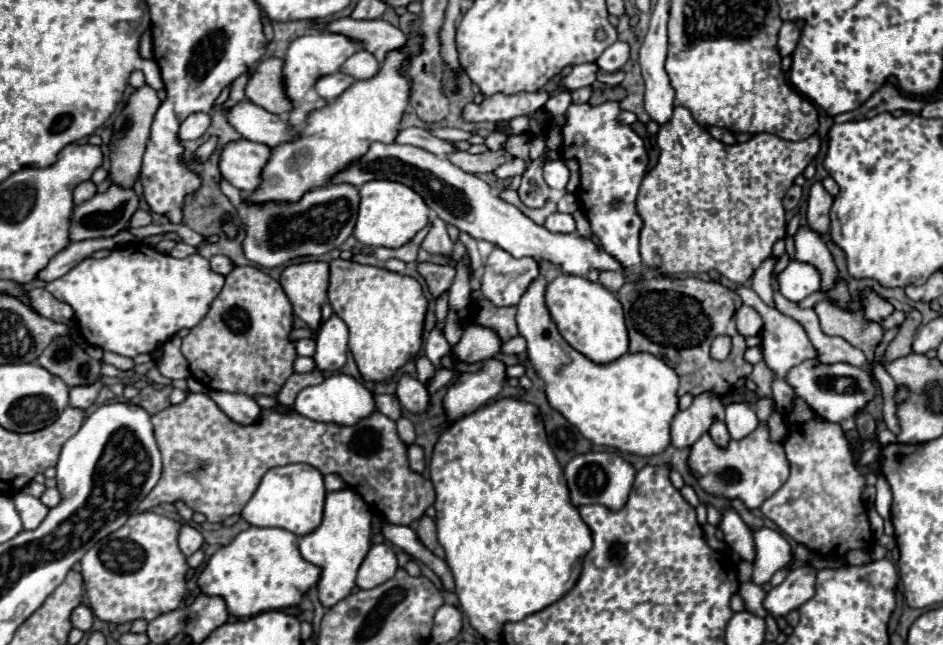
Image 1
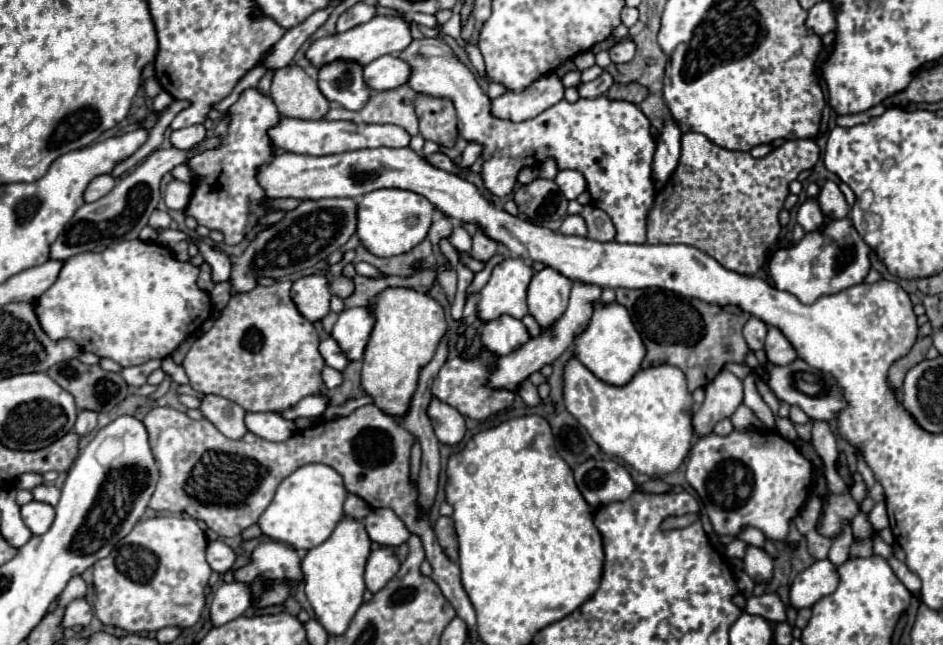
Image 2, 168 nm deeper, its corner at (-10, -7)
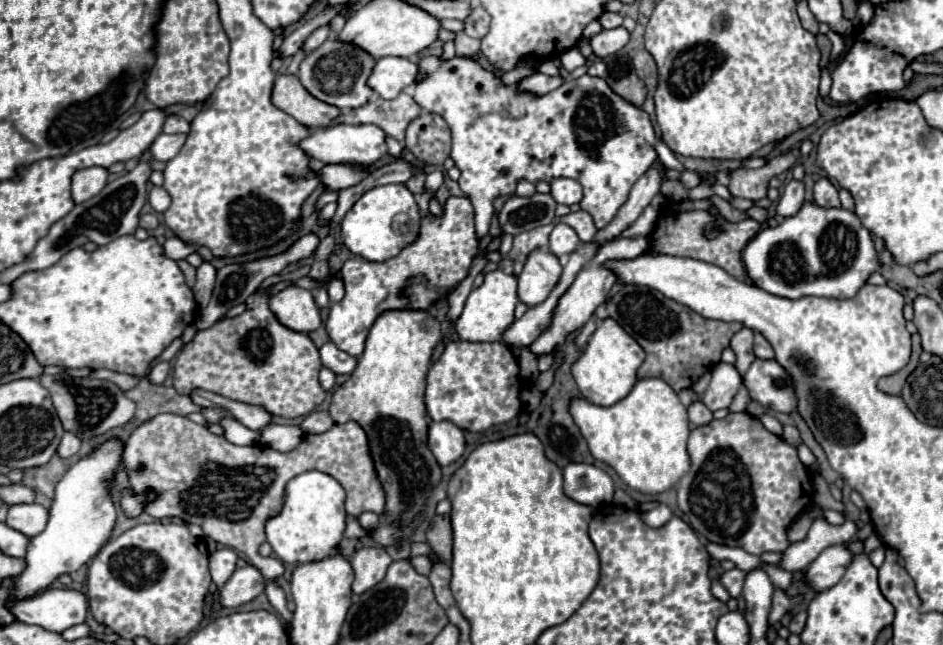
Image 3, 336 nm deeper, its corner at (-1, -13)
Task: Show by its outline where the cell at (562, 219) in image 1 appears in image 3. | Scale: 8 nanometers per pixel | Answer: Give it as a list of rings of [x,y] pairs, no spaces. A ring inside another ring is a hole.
[[[557,223],[555,229],[553,229],[551,235],[549,235],[551,253],[557,255],[557,257],[573,253],[579,245],[581,245],[581,239],[579,239],[577,233],[575,233],[569,225],[565,225],[565,223]]]

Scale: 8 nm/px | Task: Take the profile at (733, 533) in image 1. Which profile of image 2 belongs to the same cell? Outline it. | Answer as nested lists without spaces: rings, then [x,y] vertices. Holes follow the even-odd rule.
[[[754,545],[746,547],[746,555],[744,555],[744,573],[748,573],[756,583],[760,581],[770,581],[772,579],[772,557]]]

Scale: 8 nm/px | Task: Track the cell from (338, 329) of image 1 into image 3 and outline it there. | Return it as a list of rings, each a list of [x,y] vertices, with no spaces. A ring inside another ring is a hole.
[[[449,197],[441,215],[425,215],[421,217],[421,231],[419,237],[401,249],[401,253],[389,261],[383,263],[371,263],[365,259],[347,259],[341,267],[343,283],[345,283],[345,295],[339,303],[331,305],[329,319],[325,323],[325,329],[329,333],[329,339],[345,353],[359,357],[365,349],[365,339],[369,333],[369,327],[375,323],[375,319],[385,311],[395,309],[413,309],[413,311],[431,311],[441,299],[447,299],[449,293],[469,275],[471,261],[479,253],[479,237],[475,233],[475,211],[467,197]]]

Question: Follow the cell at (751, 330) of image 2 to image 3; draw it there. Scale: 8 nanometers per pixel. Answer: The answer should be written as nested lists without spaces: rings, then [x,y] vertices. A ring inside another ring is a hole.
[[[743,327],[741,331],[737,331],[731,337],[731,349],[737,355],[735,367],[743,375],[745,369],[749,369],[749,365],[755,361],[755,355],[753,355],[753,331],[747,329],[747,327]]]

